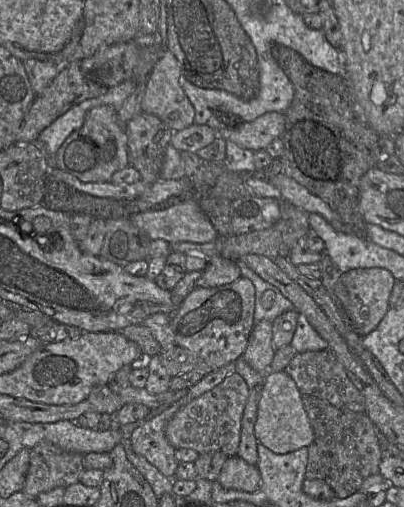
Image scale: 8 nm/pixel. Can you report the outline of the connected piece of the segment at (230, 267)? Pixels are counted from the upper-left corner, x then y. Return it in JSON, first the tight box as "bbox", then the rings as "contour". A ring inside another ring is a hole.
{"bbox":[195,255,241,287],"contour":[[[216,255],[207,260],[207,266],[196,281],[195,287],[218,287],[232,283],[240,277],[241,272],[236,261]]]}

